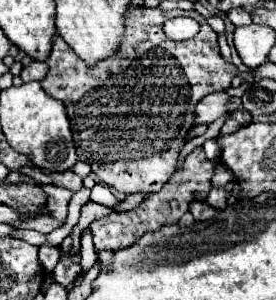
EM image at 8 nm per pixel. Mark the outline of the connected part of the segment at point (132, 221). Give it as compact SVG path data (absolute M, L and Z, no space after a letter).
M195 147L195 151L185 159L183 169L175 171L159 193L145 197L139 207L135 207L127 213L111 213L111 215L107 215L103 219L97 219L89 225L91 235L93 235L93 243L95 243L95 251L97 253L103 251L103 249L117 251L121 247L129 247L143 233L155 231L155 229L159 229L161 225L167 225L167 223L177 223L193 201L205 201L207 199L207 195L213 187L211 177L213 177L215 167L217 167L217 163L209 161L201 147Z

